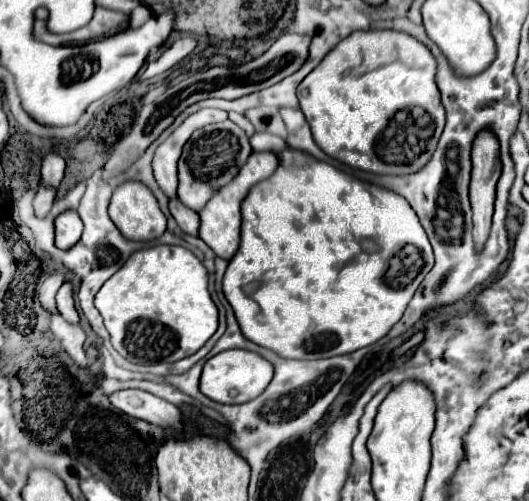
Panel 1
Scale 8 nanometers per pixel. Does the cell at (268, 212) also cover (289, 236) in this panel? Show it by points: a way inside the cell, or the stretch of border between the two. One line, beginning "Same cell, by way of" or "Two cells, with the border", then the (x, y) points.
Same cell, by way of (278, 222)

